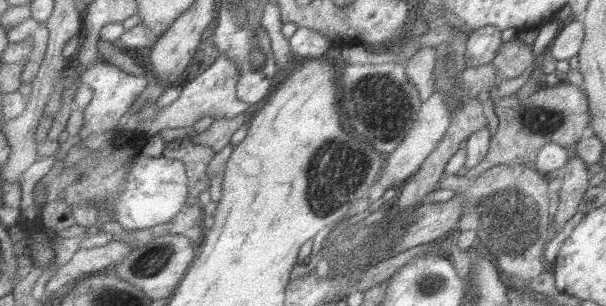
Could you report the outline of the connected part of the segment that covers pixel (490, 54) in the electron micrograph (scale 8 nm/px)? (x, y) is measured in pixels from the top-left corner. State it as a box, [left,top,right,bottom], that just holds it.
[467,25,501,67]

